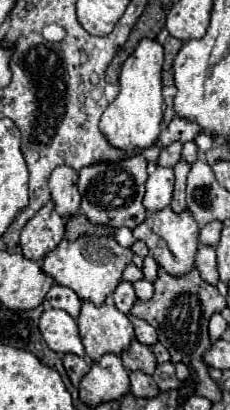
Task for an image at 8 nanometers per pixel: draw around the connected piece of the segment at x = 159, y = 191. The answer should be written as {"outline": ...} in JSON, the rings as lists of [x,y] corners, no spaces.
{"outline":[[[155,166],[155,170],[149,174],[147,186],[145,186],[147,190],[145,190],[143,206],[147,208],[147,212],[159,212],[171,204],[173,180],[175,180],[175,176],[173,176],[171,168]]]}

